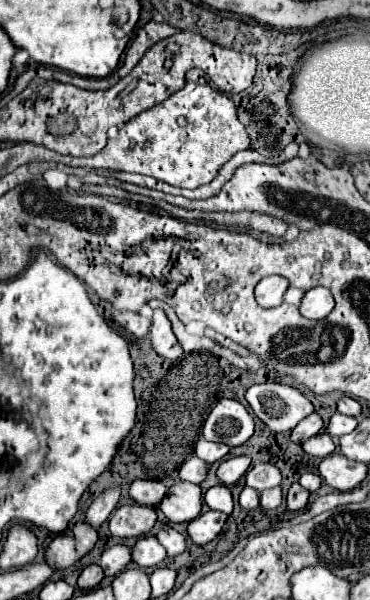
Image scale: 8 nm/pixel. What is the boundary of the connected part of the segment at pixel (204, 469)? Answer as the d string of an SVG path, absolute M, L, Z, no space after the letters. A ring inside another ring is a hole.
M190 457L182 463L180 467L180 479L182 481L190 481L190 483L202 483L208 475L210 465L198 457Z

